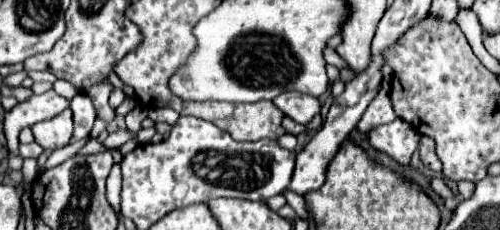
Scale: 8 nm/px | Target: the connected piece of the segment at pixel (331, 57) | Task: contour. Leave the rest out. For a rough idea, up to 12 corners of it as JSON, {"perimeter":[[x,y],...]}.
{"perimeter":[[327,47],[323,51],[325,61],[347,73],[345,61],[337,57],[337,51]]}

